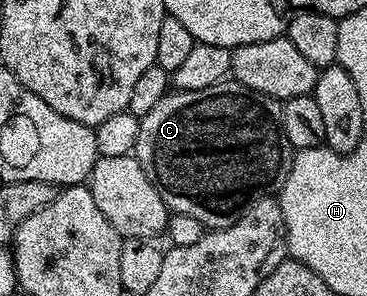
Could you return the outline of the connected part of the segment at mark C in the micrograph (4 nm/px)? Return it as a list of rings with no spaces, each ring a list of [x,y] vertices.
[[[225,79],[214,87],[202,87],[202,91],[182,91],[181,89],[169,91],[165,97],[158,99],[157,105],[152,110],[146,111],[146,115],[140,118],[138,143],[134,150],[134,156],[172,213],[190,215],[192,218],[198,219],[198,223],[202,223],[205,230],[230,227],[234,223],[238,223],[238,219],[242,219],[242,215],[246,215],[246,211],[250,211],[250,207],[254,207],[254,203],[271,197],[279,191],[286,183],[286,175],[290,175],[294,150],[290,139],[286,139],[284,134],[280,107],[279,100],[258,91],[250,91],[250,87],[238,84],[235,79]]]

